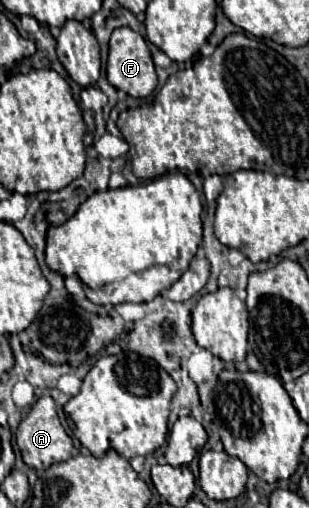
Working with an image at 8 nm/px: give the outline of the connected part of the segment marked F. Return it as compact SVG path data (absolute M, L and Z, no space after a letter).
M118 27L118 31L110 37L110 53L106 63L106 77L108 83L116 89L122 89L124 93L132 97L148 97L156 89L156 71L150 49L144 41L144 37L136 31L130 31L130 27Z

